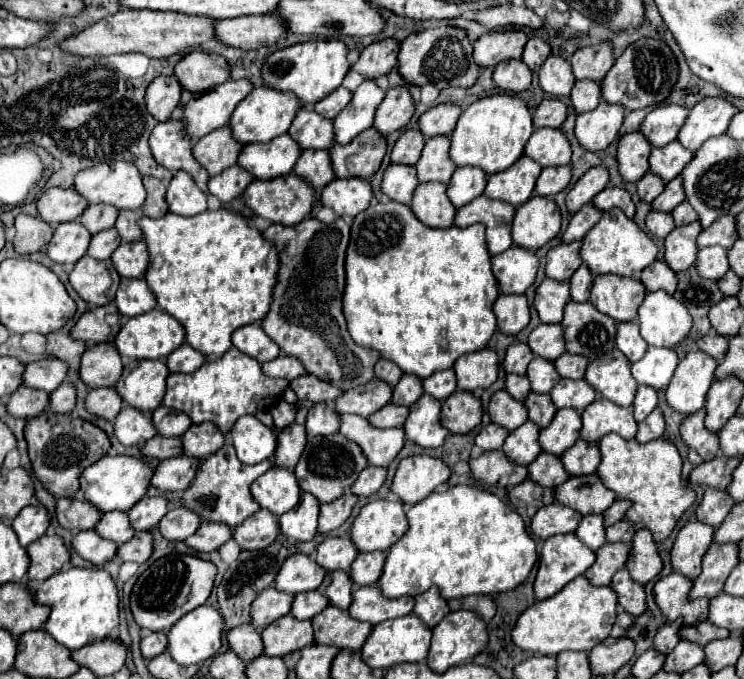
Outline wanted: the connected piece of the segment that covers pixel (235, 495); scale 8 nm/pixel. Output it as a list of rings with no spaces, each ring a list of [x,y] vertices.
[[[227,443],[223,449],[219,449],[215,455],[207,457],[201,463],[201,469],[199,469],[195,481],[183,493],[181,503],[187,503],[187,507],[191,507],[191,511],[201,515],[203,521],[221,521],[221,523],[227,523],[229,527],[237,527],[249,515],[259,511],[259,503],[255,503],[255,499],[253,499],[253,495],[249,491],[249,485],[259,475],[263,475],[269,467],[271,467],[269,461],[263,461],[263,463],[257,463],[257,465],[241,463],[237,459],[237,455],[235,455],[233,445]]]

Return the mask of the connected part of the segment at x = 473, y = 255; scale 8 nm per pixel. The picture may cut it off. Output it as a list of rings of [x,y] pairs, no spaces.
[[[379,201],[379,203],[371,205],[369,209],[365,209],[363,213],[359,213],[355,217],[353,225],[351,225],[351,241],[349,241],[349,249],[347,249],[345,271],[347,271],[347,285],[345,285],[345,295],[343,295],[343,311],[345,311],[347,329],[349,329],[351,339],[357,345],[377,349],[381,353],[381,357],[395,361],[401,367],[403,373],[415,373],[421,379],[427,379],[435,371],[453,367],[457,357],[461,357],[465,353],[471,353],[471,351],[483,349],[489,343],[489,339],[493,337],[493,333],[497,331],[497,317],[493,313],[493,303],[499,297],[499,287],[497,287],[497,279],[495,279],[495,275],[491,271],[491,255],[487,251],[483,223],[475,223],[475,225],[465,227],[465,229],[461,229],[461,227],[433,229],[433,227],[425,227],[415,217],[415,213],[411,213],[409,205],[395,203],[395,201]]]

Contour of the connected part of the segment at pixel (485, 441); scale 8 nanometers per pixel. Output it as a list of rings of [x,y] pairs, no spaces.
[[[491,423],[477,433],[475,445],[479,445],[483,451],[495,451],[495,449],[503,447],[507,435],[509,435],[509,431],[505,427],[499,427],[499,425]]]

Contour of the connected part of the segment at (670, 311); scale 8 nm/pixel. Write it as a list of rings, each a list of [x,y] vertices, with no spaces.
[[[661,289],[645,295],[639,307],[639,327],[649,345],[675,347],[689,335],[693,319],[683,303]]]

